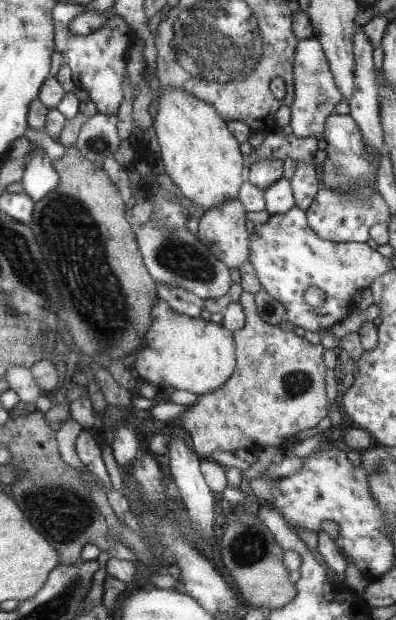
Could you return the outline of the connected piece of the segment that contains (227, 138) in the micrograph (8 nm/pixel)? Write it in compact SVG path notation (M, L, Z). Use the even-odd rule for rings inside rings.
M162 89L160 91L159 97L159 109L157 109L157 116L153 122L152 127L156 131L158 141L160 143L160 153L158 157L162 158L163 165L165 166L165 171L169 177L173 180L175 185L181 189L183 195L189 198L193 202L193 205L199 205L204 212L209 209L215 209L224 205L227 201L232 201L240 196L241 183L243 183L243 155L239 151L239 141L231 134L231 131L227 129L227 123L225 123L224 118L220 116L216 111L216 107L211 105L211 103L202 101L195 95L188 93L182 89Z

